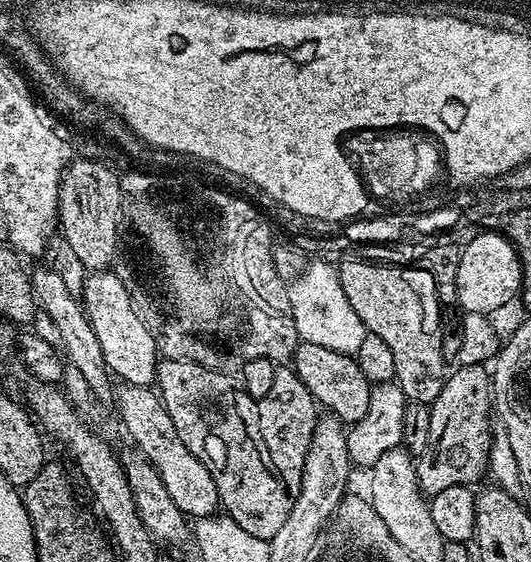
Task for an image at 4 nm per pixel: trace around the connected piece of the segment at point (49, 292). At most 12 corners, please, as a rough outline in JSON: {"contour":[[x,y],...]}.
{"contour":[[33,271],[34,301],[52,316],[69,365],[95,399],[112,378],[100,340],[58,272]]}

